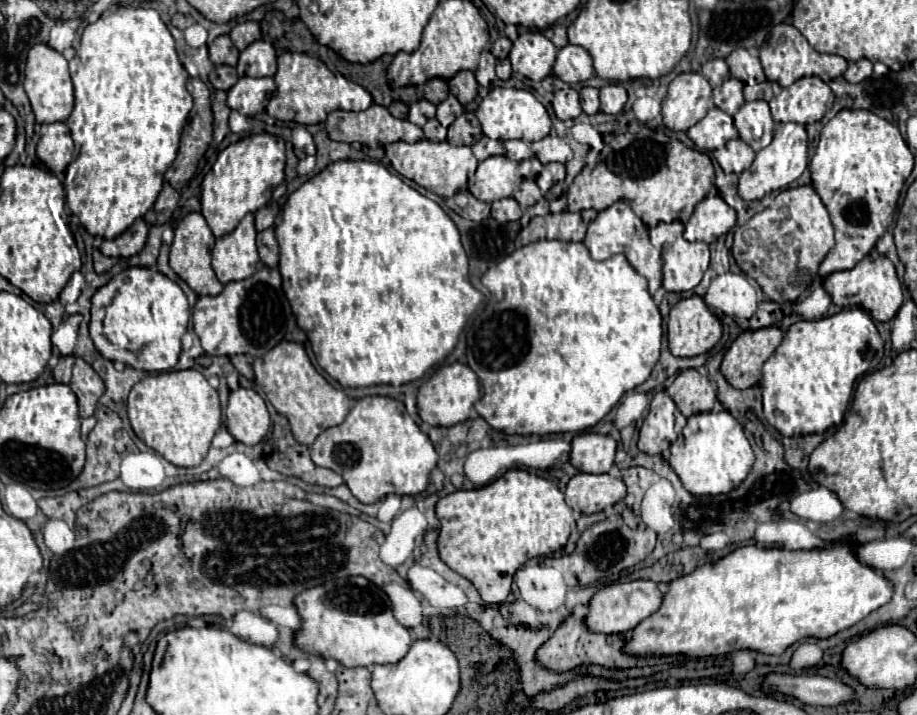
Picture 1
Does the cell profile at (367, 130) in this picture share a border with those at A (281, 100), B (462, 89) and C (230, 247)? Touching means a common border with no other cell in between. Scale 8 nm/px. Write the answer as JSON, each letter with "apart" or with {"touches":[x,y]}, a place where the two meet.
{"A":{"touches":[347,110]},"B":"apart","C":"apart"}

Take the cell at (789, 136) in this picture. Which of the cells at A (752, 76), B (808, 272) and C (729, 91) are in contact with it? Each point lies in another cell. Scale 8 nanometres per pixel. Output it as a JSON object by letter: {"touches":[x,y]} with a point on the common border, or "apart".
{"A":"apart","B":{"touches":[783,189]},"C":"apart"}

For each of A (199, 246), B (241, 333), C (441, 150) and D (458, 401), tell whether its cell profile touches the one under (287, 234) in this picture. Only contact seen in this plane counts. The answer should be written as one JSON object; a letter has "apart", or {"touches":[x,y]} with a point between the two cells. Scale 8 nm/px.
{"A":"apart","B":{"touches":[283,291]},"C":{"touches":[395,172]},"D":{"touches":[436,366]}}

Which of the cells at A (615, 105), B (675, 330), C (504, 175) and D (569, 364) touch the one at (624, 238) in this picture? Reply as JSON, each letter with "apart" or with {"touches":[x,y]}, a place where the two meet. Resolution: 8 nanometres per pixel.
{"A":"apart","B":"apart","C":"apart","D":{"touches":[626,260]}}

